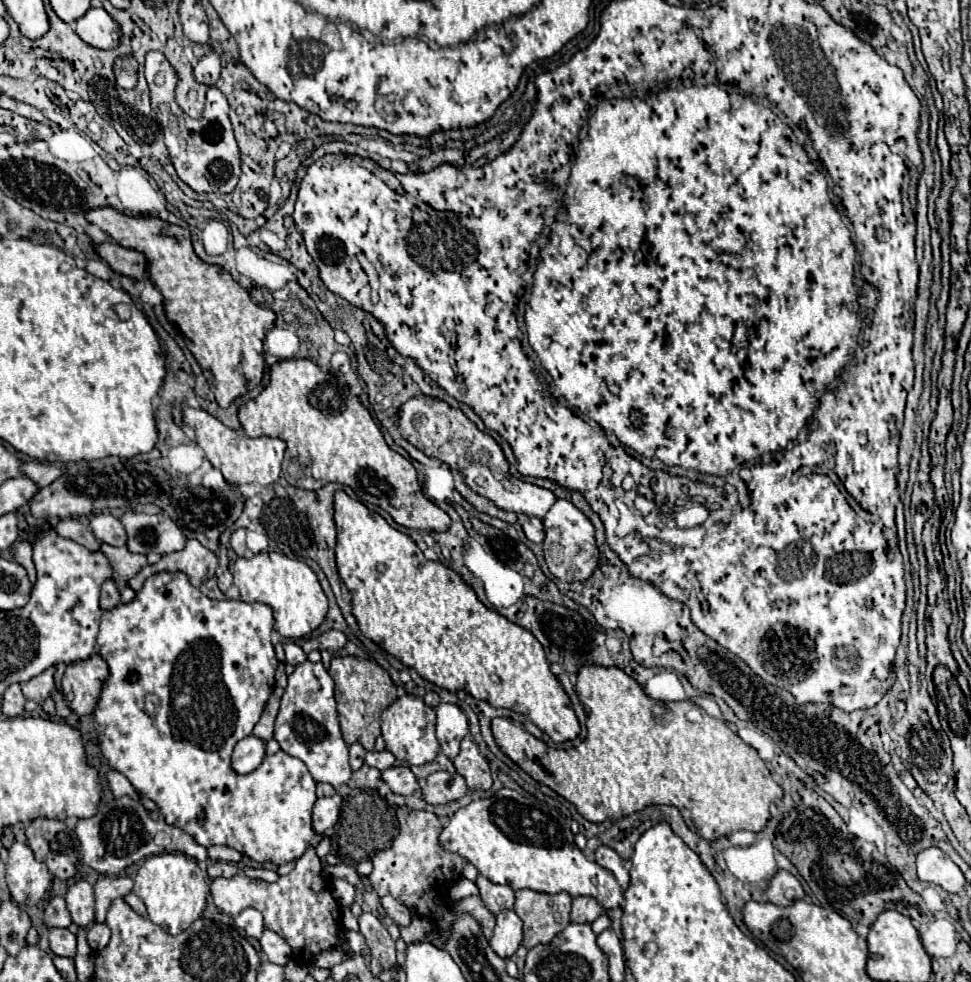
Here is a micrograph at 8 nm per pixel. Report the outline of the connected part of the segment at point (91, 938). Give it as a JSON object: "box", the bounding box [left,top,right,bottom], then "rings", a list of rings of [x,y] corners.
{"box":[88,922,110,952],"rings":[[[94,922],[90,926],[90,932],[88,932],[88,944],[90,944],[90,948],[94,952],[98,952],[98,950],[102,950],[108,944],[108,940],[110,940],[110,928],[106,924]]]}

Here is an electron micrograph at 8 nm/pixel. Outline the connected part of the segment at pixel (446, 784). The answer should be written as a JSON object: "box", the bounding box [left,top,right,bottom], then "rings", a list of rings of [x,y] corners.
{"box":[422,772,468,804],"rings":[[[434,772],[422,784],[422,798],[428,804],[448,804],[468,794],[466,780],[460,774]]]}

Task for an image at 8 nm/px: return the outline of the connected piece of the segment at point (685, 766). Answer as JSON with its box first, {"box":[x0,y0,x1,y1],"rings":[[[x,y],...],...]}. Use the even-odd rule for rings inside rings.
{"box":[492,666,782,842],"rings":[[[584,666],[578,672],[576,692],[584,704],[587,736],[578,748],[570,750],[570,754],[566,750],[548,748],[542,740],[534,738],[524,728],[514,726],[506,718],[494,718],[492,732],[500,750],[508,758],[512,758],[534,780],[546,784],[572,802],[588,822],[614,820],[614,816],[620,820],[652,804],[672,804],[682,812],[686,826],[708,842],[714,842],[716,836],[730,836],[738,830],[764,830],[770,818],[770,804],[782,796],[782,788],[774,782],[758,752],[742,742],[726,722],[706,714],[690,700],[668,702],[664,714],[664,704],[652,700],[634,678],[616,666]]]}

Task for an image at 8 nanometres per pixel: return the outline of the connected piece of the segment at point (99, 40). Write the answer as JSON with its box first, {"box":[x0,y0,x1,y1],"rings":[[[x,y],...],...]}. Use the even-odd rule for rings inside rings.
{"box":[76,8,120,50],"rings":[[[90,8],[76,20],[76,34],[90,46],[110,50],[120,44],[120,26],[104,8]]]}

